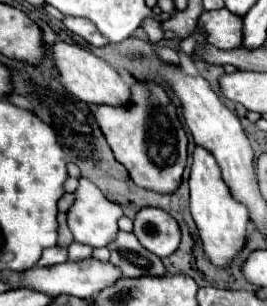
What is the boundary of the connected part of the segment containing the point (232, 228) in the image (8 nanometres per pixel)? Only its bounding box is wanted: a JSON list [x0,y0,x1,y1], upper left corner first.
[189,147,249,269]

